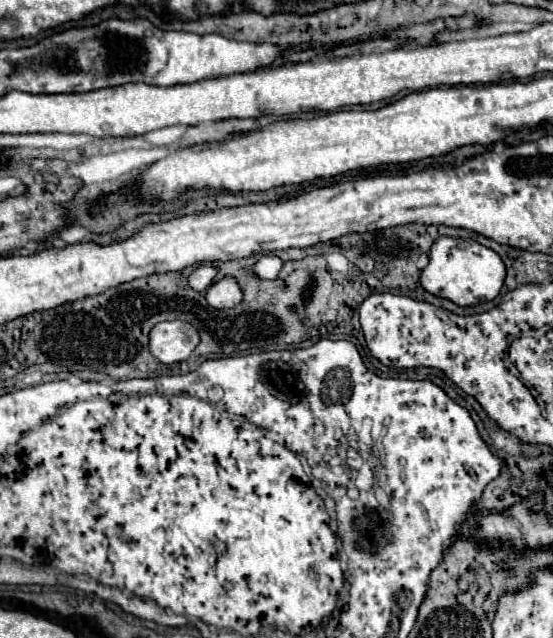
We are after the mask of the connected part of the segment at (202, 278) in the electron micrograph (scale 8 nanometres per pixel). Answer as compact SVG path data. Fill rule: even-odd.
M202 264L190 274L190 286L198 292L204 292L212 284L214 276L216 276L216 268L210 264Z

